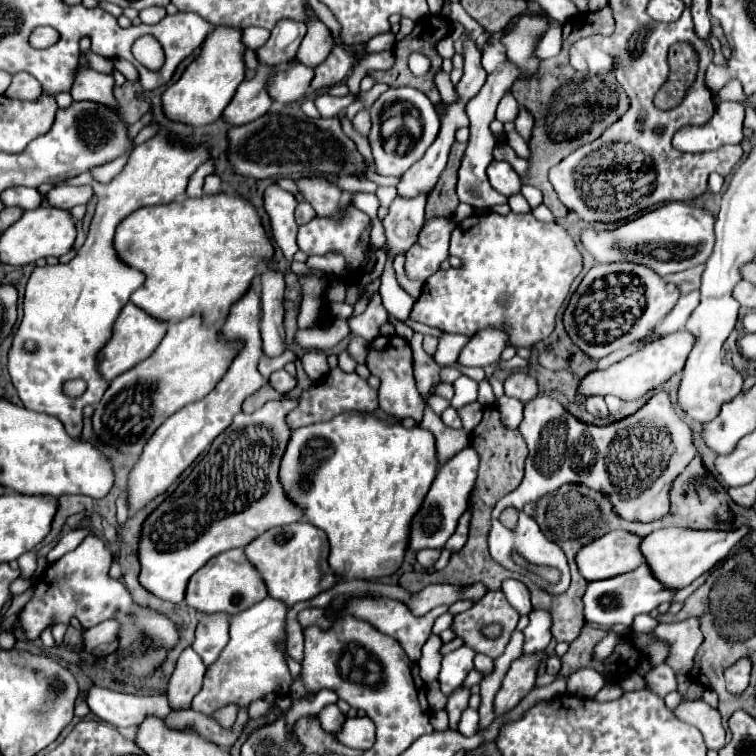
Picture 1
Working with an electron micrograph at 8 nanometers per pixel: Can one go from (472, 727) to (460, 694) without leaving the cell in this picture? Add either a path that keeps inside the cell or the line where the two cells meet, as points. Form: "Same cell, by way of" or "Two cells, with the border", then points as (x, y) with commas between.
Two cells, with the border (457, 729), (462, 713), (468, 708)

